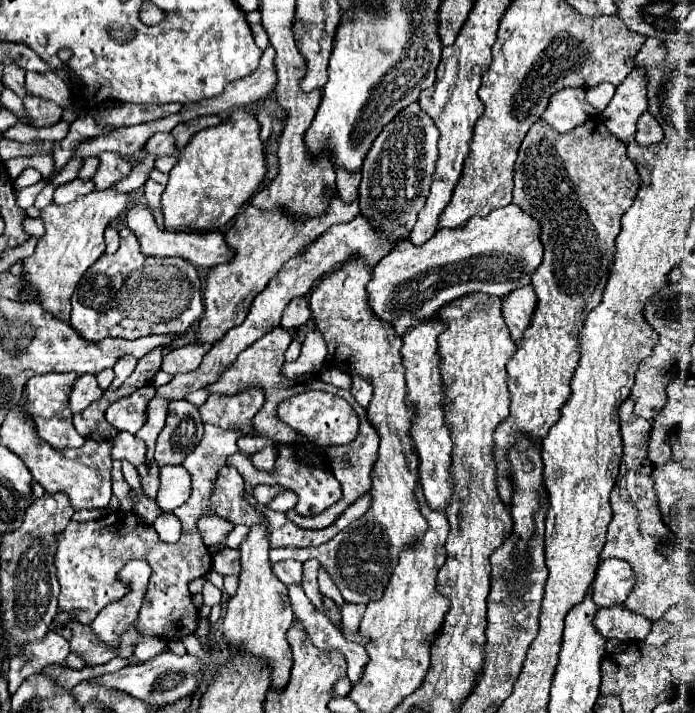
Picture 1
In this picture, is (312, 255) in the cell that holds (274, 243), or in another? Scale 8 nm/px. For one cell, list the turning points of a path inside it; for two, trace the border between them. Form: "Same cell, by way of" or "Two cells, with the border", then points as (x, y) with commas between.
Two cells, with the border (268, 283), (289, 260), (298, 256), (303, 251), (303, 248), (307, 247), (307, 244), (318, 240), (319, 236), (322, 236), (331, 226), (337, 224)

